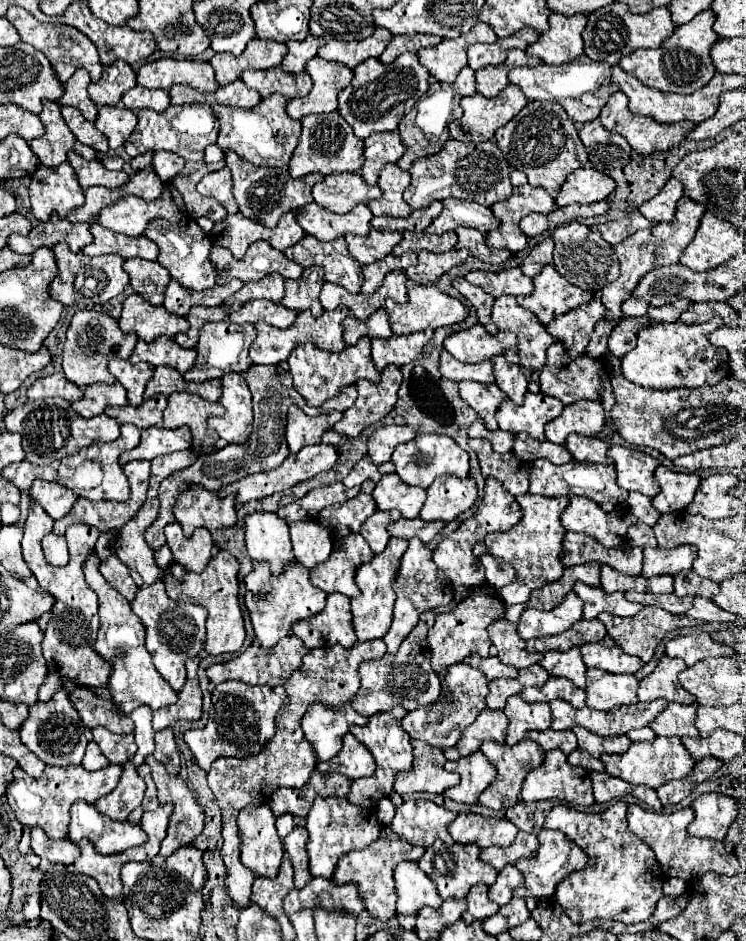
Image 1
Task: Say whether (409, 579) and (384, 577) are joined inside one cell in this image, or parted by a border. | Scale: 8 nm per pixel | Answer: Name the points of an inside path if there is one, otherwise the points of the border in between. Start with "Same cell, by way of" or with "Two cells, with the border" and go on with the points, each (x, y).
Two cells, with the border (383, 638), (388, 633), (393, 620), (396, 601), (396, 591), (393, 589), (393, 585), (398, 579), (401, 559), (404, 552), (408, 549), (409, 541)

